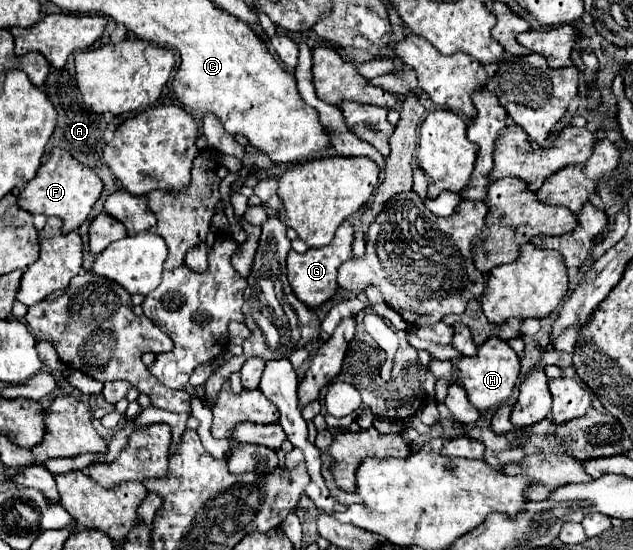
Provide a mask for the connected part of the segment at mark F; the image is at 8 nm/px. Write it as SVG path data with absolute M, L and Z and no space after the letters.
M53 149L49 157L45 159L45 163L39 167L37 175L19 193L19 205L25 207L29 213L43 213L47 217L51 215L59 217L63 221L61 231L71 233L87 221L101 191L103 191L103 183L91 167L85 167L83 163L79 163L65 149Z

